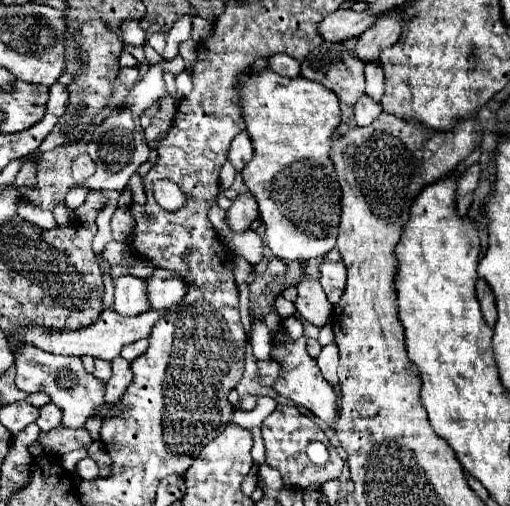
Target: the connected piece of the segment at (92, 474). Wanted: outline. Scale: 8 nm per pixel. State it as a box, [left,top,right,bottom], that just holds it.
[76,457,100,481]

